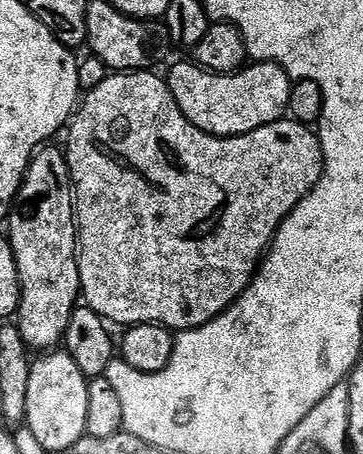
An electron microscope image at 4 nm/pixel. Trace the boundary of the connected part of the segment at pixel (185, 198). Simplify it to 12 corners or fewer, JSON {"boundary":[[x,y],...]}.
{"boundary":[[110,73],[63,149],[81,298],[170,332],[247,289],[319,184],[282,120],[195,128]]}

